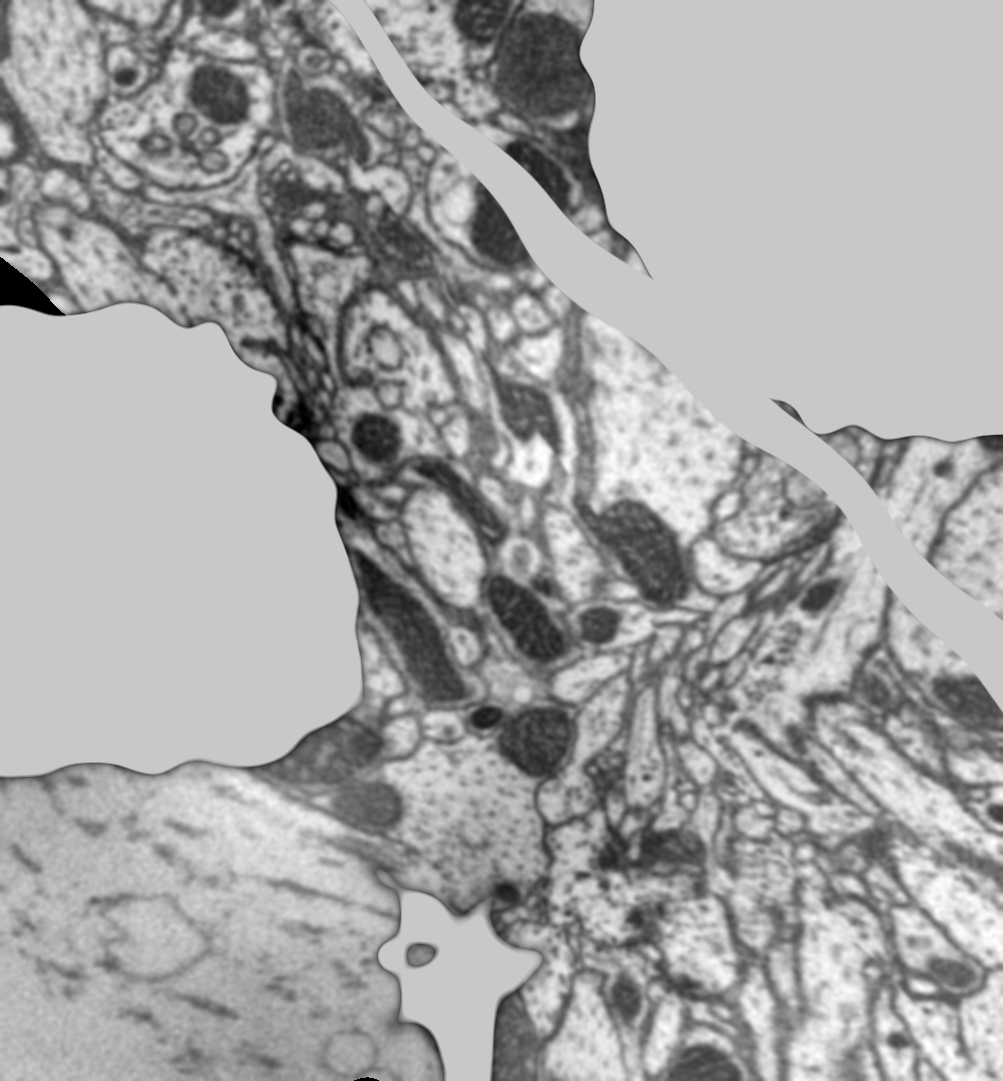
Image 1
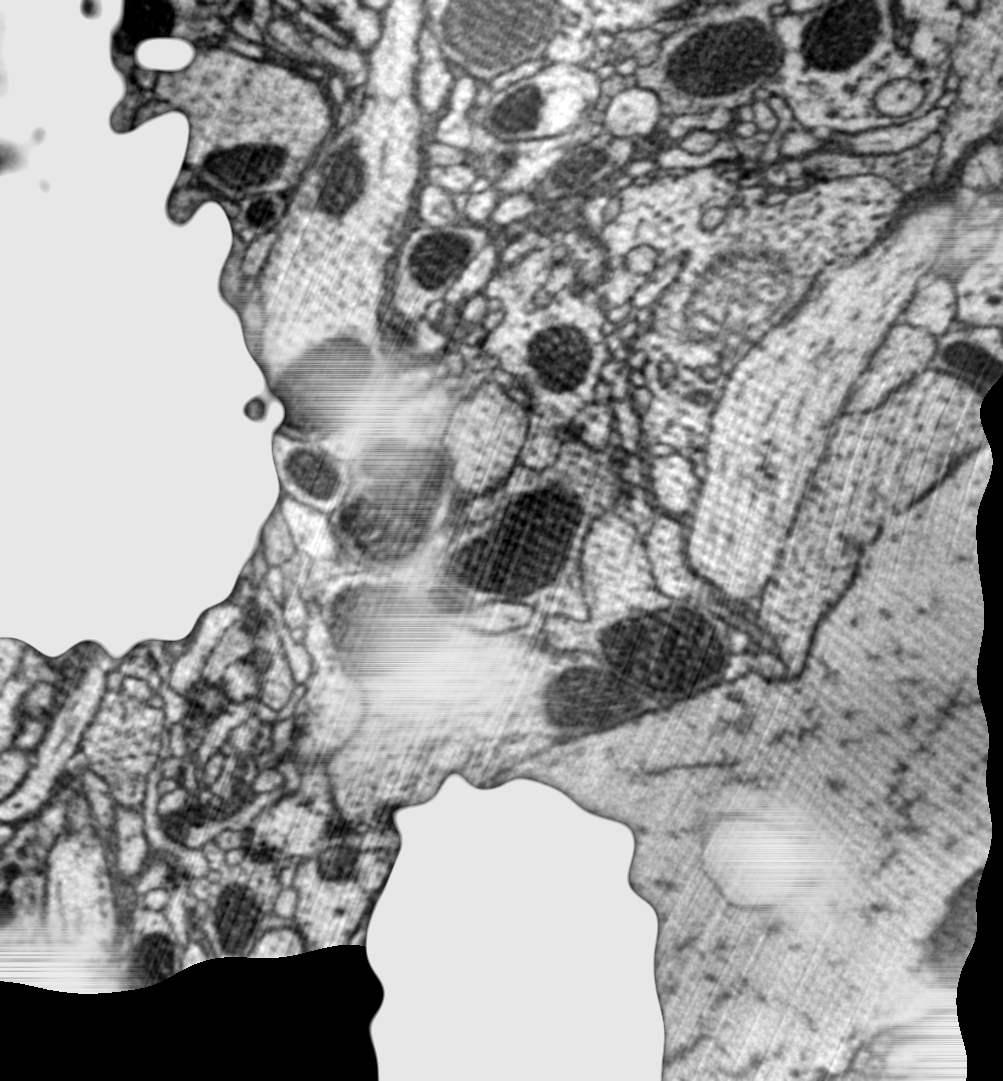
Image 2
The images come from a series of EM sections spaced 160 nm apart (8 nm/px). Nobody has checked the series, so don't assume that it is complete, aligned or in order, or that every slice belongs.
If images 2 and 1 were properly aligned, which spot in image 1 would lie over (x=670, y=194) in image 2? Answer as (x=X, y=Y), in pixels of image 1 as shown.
(x=328, y=259)

